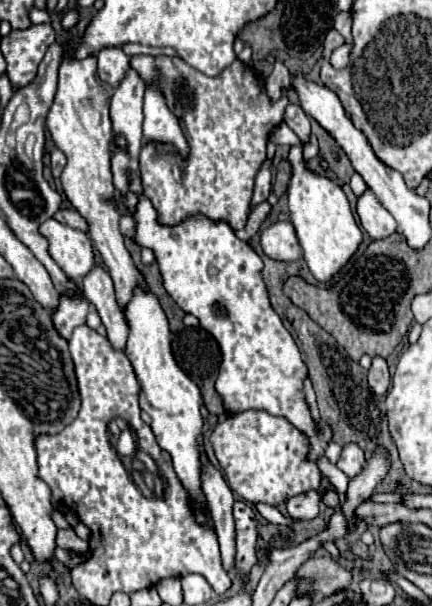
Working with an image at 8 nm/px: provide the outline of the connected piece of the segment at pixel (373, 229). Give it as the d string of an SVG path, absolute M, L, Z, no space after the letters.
M366 188L362 196L358 196L356 212L360 216L362 228L370 234L372 240L386 238L398 230L392 214L378 202L378 198L370 188Z

